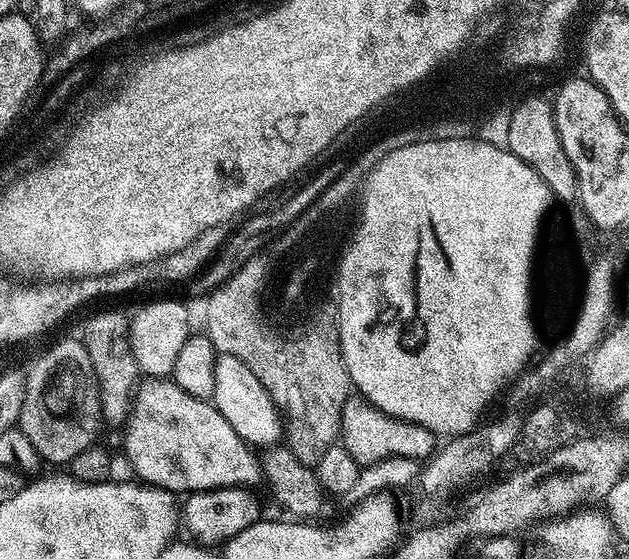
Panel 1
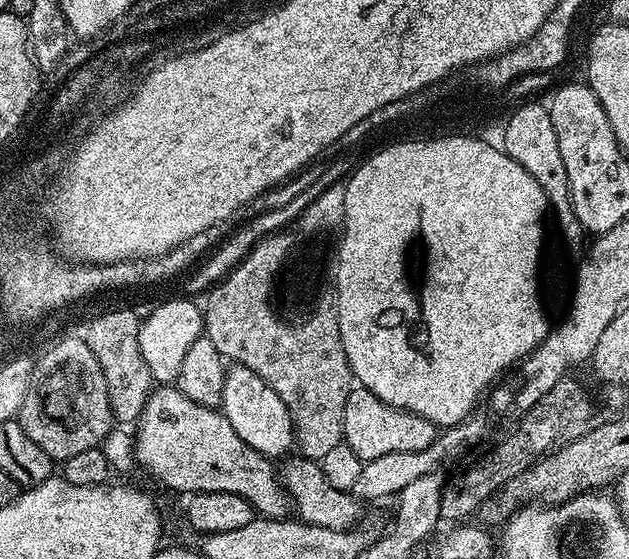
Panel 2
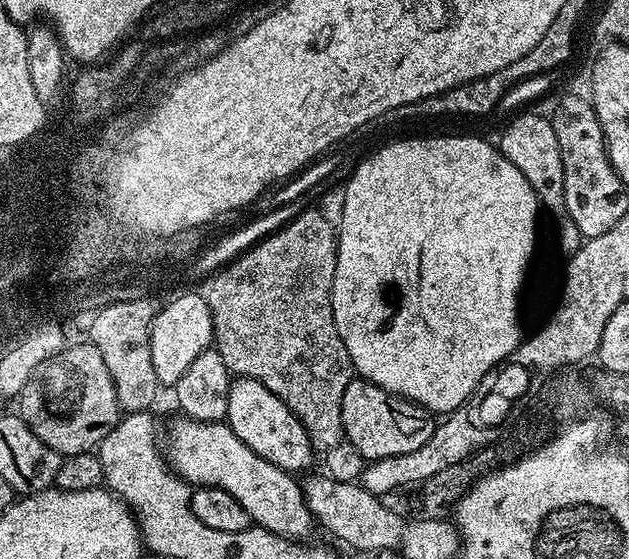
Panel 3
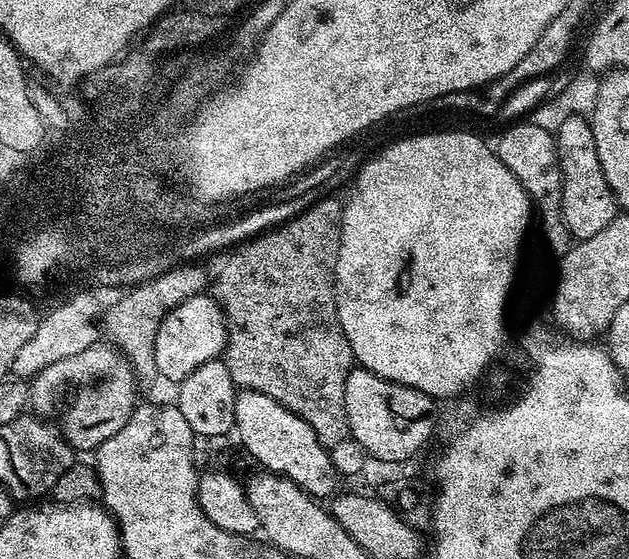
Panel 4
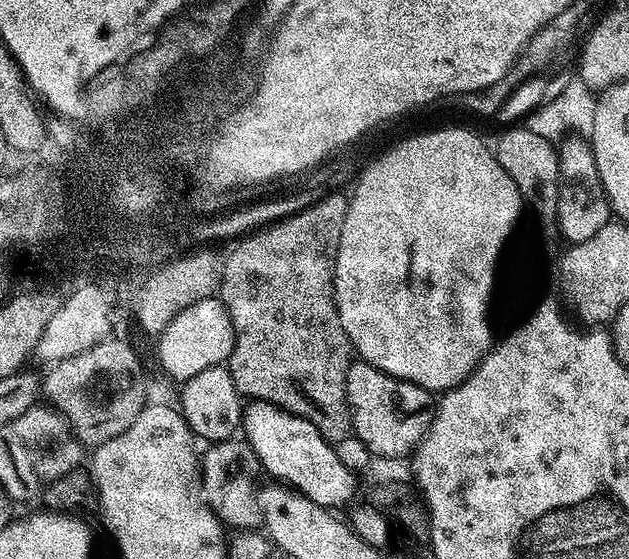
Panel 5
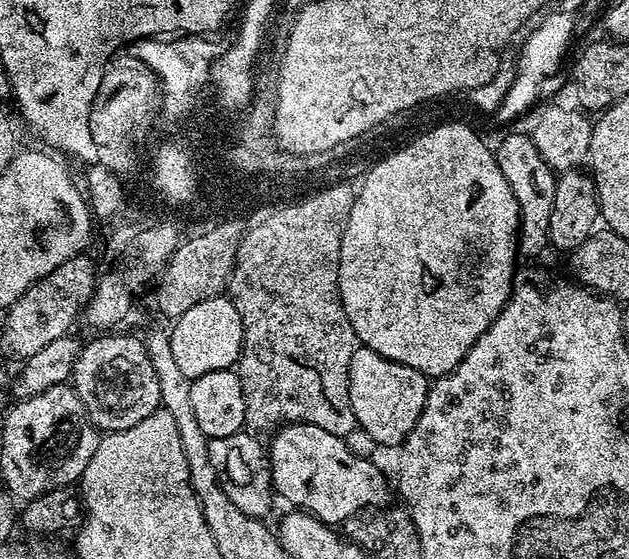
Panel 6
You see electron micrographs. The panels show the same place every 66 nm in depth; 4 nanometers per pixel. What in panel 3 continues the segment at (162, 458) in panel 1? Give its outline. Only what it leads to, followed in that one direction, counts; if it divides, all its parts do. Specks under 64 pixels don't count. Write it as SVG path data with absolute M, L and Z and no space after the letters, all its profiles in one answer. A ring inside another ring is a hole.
M181 415L168 428L166 459L169 468L189 486L226 490L246 510L255 527L265 528L287 540L304 542L314 527L314 517L307 506L301 481L293 473L266 462L226 422L202 422Z

